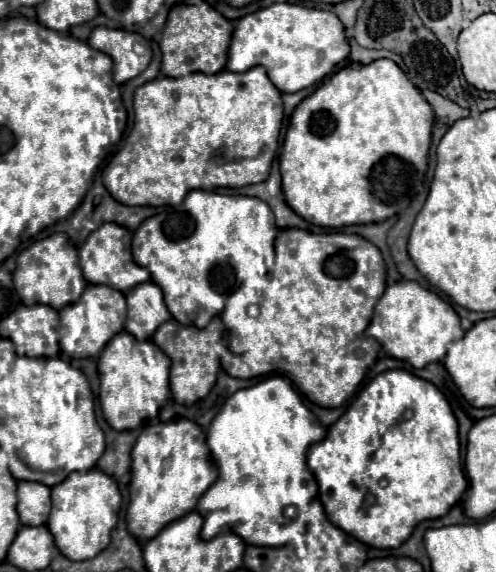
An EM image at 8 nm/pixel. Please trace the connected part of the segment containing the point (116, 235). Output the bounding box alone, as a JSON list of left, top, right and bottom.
[78,224,152,292]

